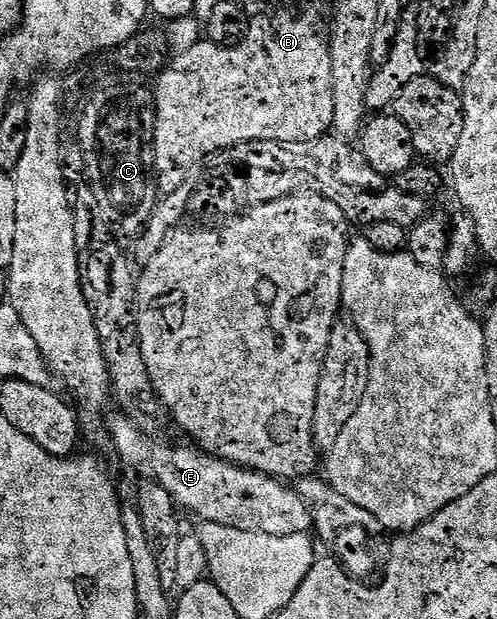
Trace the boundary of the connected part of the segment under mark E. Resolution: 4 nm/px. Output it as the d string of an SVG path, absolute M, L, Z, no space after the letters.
M126 414L119 415L107 417L106 430L112 434L121 458L140 472L141 477L150 477L163 486L181 509L190 510L205 523L230 525L234 529L273 534L274 537L311 531L311 509L293 487L290 489L276 479L258 473L261 471L213 458L195 447L171 448L168 444L155 444L141 425Z

